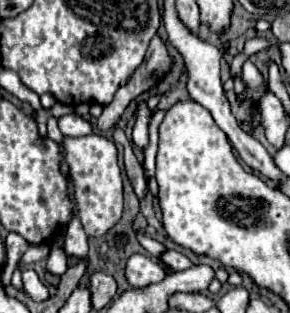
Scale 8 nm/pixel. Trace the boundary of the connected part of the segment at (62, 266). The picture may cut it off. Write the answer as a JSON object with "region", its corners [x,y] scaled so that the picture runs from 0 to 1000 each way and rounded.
{"region":[[[183,786],[176,805],[169,805],[169,831],[162,831],[162,869],[169,875],[197,875],[210,882],[224,863],[231,863],[231,818],[217,805],[210,786]]]}

